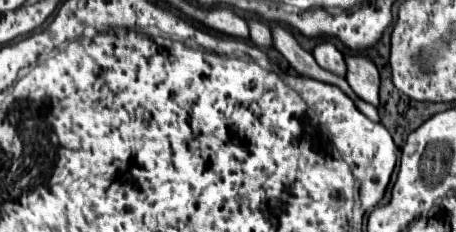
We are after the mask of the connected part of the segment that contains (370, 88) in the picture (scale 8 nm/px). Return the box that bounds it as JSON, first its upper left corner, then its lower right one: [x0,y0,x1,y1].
[344,55,380,105]

